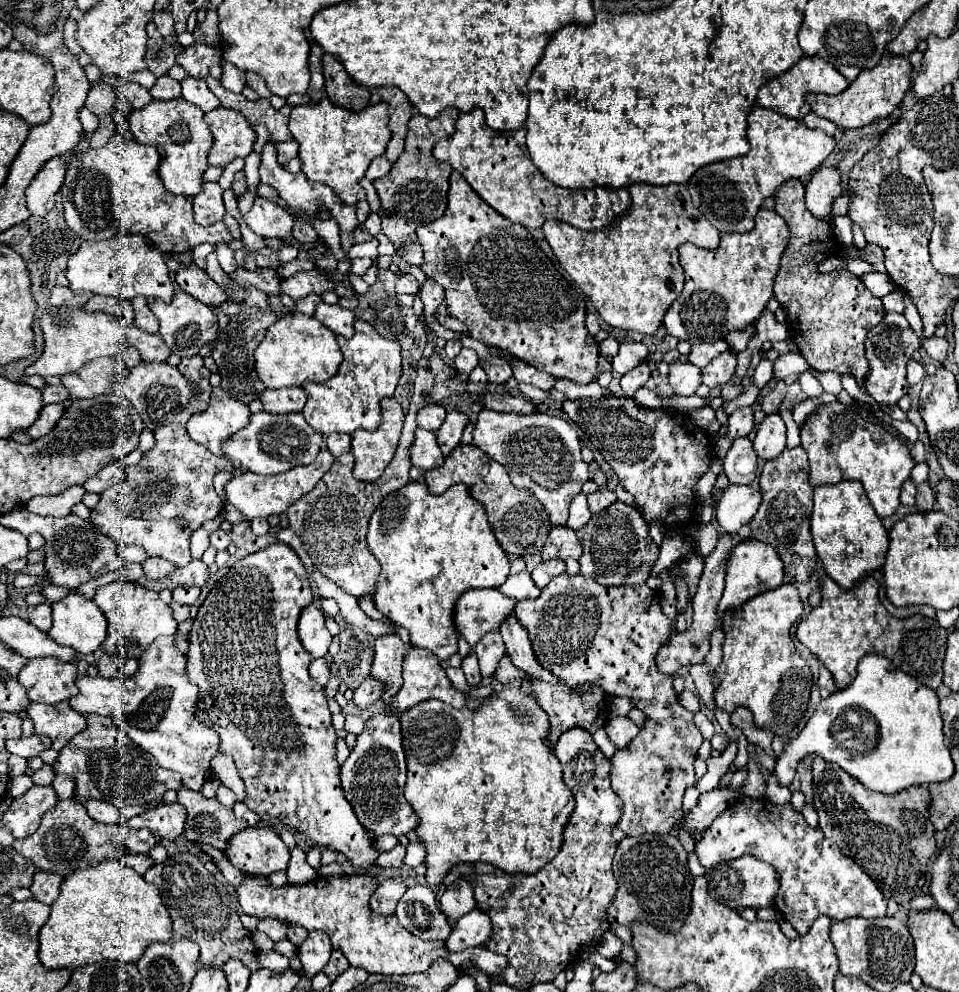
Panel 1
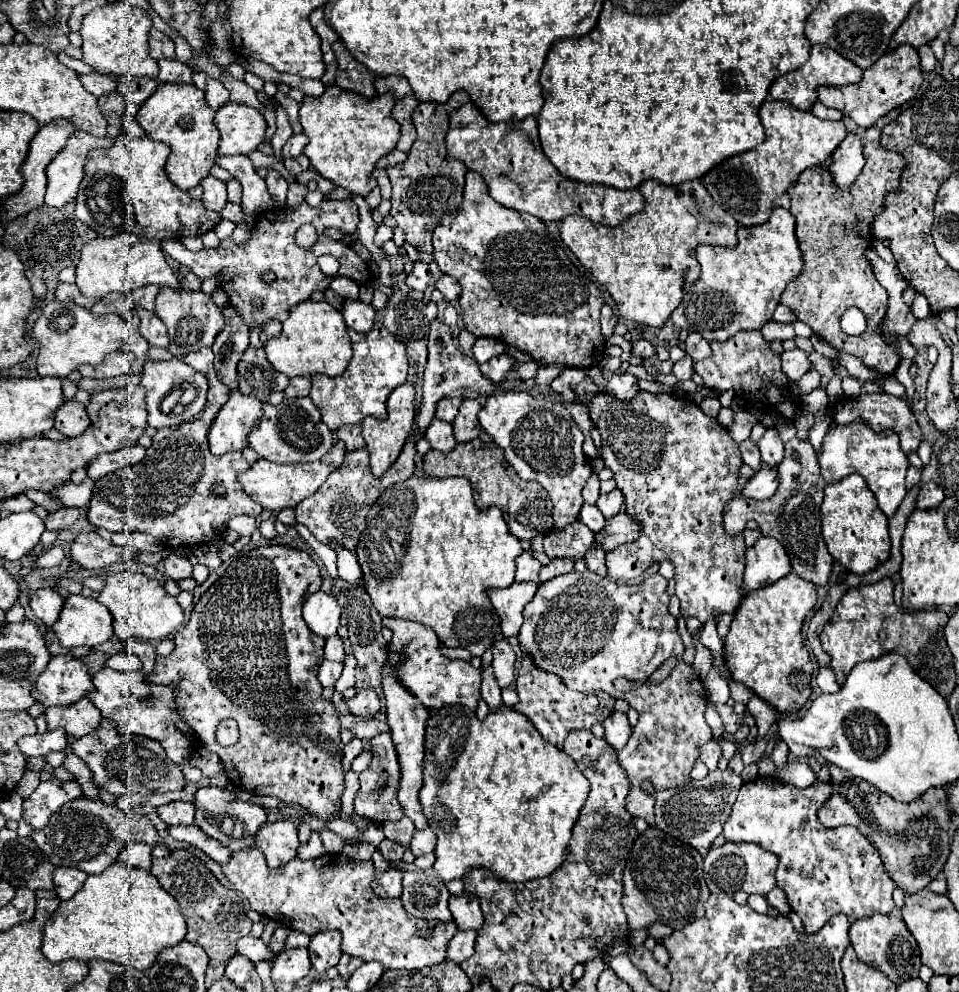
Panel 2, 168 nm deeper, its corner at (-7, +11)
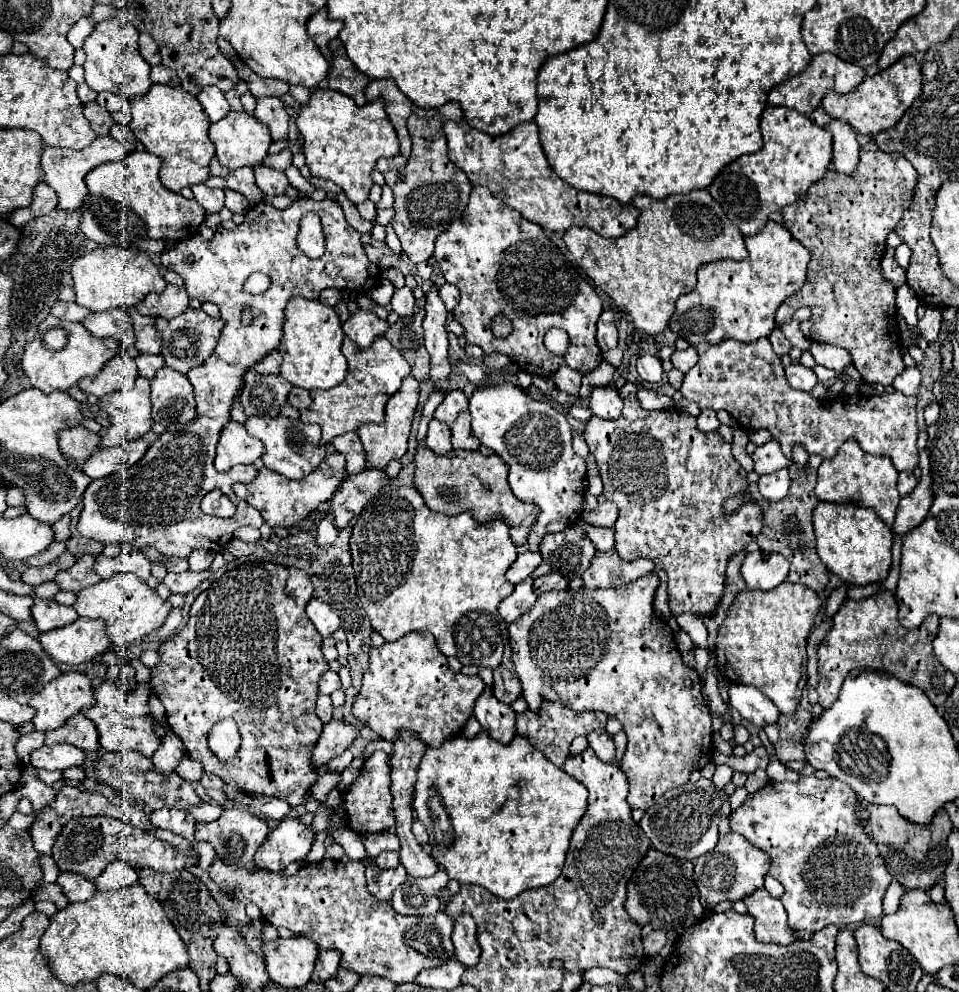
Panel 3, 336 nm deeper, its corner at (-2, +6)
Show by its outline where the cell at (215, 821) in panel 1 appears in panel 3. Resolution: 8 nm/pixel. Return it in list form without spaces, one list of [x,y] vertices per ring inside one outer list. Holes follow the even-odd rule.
[[[227,809],[217,821],[211,823],[199,823],[197,831],[195,831],[195,839],[197,841],[209,841],[215,851],[217,857],[225,863],[225,865],[239,865],[239,867],[247,867],[247,869],[257,869],[253,855],[257,851],[257,847],[267,839],[267,823],[265,819],[249,813],[247,809]]]

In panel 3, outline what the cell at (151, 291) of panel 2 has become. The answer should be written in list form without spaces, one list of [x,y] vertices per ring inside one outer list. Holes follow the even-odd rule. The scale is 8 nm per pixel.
[[[167,285],[165,291],[147,295],[143,299],[143,303],[137,305],[137,309],[141,311],[141,315],[171,319],[171,317],[181,315],[189,307],[189,300],[189,295],[187,295],[187,291],[183,287]]]

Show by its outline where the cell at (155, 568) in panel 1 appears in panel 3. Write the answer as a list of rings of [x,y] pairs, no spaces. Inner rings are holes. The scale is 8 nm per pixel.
[[[211,569],[195,573],[195,571],[185,571],[185,573],[169,573],[165,577],[165,585],[171,589],[171,593],[179,593],[179,595],[187,595],[189,591],[197,589],[207,577],[211,575]]]

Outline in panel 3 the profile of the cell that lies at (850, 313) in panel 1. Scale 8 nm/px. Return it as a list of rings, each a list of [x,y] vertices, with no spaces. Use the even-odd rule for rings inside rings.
[[[869,141],[861,147],[859,165],[851,175],[829,169],[823,179],[809,187],[803,199],[783,209],[783,225],[811,251],[811,261],[807,267],[805,285],[777,309],[777,325],[789,323],[799,307],[809,307],[813,315],[809,321],[801,323],[801,333],[809,341],[831,343],[849,351],[851,361],[861,373],[863,381],[879,383],[883,387],[893,383],[893,379],[905,369],[905,363],[895,309],[895,287],[885,279],[881,271],[881,259],[885,253],[887,235],[895,229],[903,211],[913,203],[917,179],[917,171],[901,153],[885,153],[877,147],[875,141]]]

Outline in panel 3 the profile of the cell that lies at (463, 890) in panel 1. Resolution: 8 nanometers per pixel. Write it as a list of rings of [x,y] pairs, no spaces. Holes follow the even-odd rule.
[[[461,915],[461,919],[455,919],[455,931],[453,931],[453,945],[455,945],[455,959],[465,967],[473,967],[479,961],[481,947],[475,939],[475,923],[469,919],[469,915]]]

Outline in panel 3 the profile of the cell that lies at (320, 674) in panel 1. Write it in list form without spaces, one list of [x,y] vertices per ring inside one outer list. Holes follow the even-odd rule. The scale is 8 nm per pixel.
[[[335,671],[323,673],[323,677],[321,677],[321,681],[319,681],[319,693],[321,693],[321,695],[331,695],[331,693],[337,691],[337,689],[341,689],[341,679],[339,679],[339,675],[337,675]]]

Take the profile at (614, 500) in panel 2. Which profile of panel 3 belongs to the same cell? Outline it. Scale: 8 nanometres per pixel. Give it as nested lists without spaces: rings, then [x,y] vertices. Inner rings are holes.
[[[605,501],[601,505],[597,505],[593,511],[585,511],[583,513],[583,521],[593,525],[593,527],[613,527],[615,519],[617,519],[617,507],[611,501]]]

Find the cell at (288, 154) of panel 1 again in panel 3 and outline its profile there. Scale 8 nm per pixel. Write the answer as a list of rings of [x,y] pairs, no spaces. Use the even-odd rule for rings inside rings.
[[[283,149],[277,155],[267,155],[267,159],[263,161],[263,165],[275,167],[275,169],[283,169],[283,167],[289,167],[291,165],[291,157],[293,157],[293,153],[289,149]]]

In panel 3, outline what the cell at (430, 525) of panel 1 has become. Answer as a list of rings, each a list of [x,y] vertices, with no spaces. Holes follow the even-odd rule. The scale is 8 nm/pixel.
[[[399,487],[379,495],[363,509],[353,527],[351,555],[357,595],[361,593],[361,603],[371,619],[373,631],[385,641],[395,641],[411,631],[429,631],[445,657],[453,655],[463,665],[489,669],[501,665],[509,631],[507,623],[497,613],[497,605],[513,593],[513,585],[505,579],[505,573],[517,559],[517,547],[509,539],[505,523],[477,523],[469,511],[457,517],[433,513],[425,507],[415,487]]]

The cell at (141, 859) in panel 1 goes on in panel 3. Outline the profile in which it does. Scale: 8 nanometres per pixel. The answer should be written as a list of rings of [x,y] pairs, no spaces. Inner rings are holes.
[[[113,861],[105,873],[101,873],[95,879],[95,885],[99,891],[121,891],[137,881],[137,873],[133,867],[129,867],[123,861]]]

